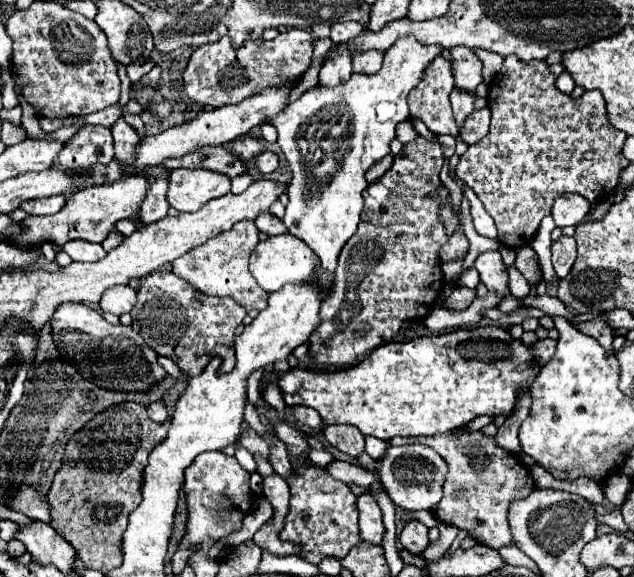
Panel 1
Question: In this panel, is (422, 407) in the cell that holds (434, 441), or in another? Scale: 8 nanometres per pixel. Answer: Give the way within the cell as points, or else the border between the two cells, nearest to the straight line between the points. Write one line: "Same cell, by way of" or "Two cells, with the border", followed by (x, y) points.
Two cells, with the border (388, 441), (389, 439), (398, 436), (412, 437), (419, 435), (438, 435), (465, 426)

